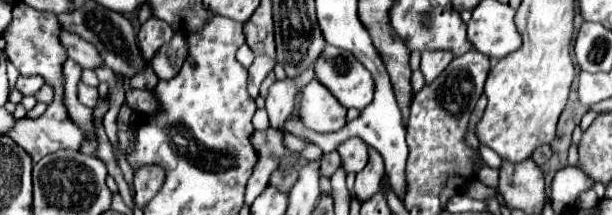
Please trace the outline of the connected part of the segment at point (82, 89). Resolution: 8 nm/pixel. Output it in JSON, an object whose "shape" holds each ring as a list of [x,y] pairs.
{"shape":[[[79,81],[77,97],[79,97],[79,103],[83,103],[83,105],[87,105],[87,107],[95,107],[99,93],[97,93],[97,87],[89,87],[89,85],[85,85],[83,81]]]}

